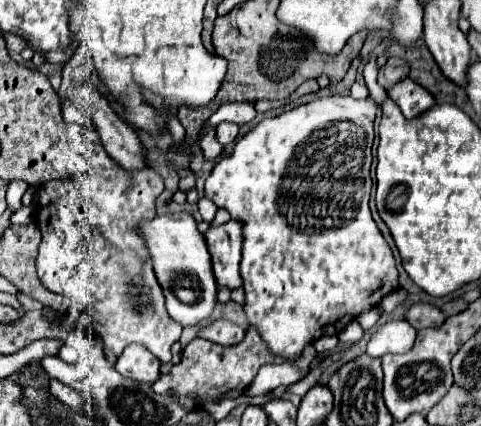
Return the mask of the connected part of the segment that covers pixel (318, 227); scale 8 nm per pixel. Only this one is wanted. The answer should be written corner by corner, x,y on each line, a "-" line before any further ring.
323,96
309,104
287,110
279,116
261,120
253,130
249,130
233,148
233,152
215,164
213,172
205,182
205,196
217,206
227,208
231,218
243,222
243,258
241,258
241,278
245,290
243,312
251,328
257,328
263,342
271,348
275,356
285,360
295,360
305,346
313,344
321,336
337,336
349,322
353,322
363,310
375,308
389,292
399,288
399,272
395,264
393,250
371,218
369,194
371,194
371,146
373,146
373,120
377,112
377,102
373,98
353,100
351,96

